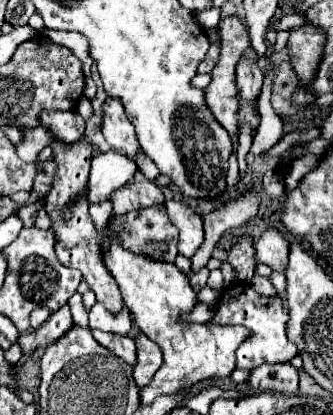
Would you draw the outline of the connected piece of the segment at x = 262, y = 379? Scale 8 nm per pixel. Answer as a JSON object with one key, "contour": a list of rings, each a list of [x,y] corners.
{"contour":[[[290,363],[280,365],[264,365],[250,373],[248,385],[252,389],[264,389],[264,391],[280,391],[280,393],[298,393],[298,369],[294,369]]]}

